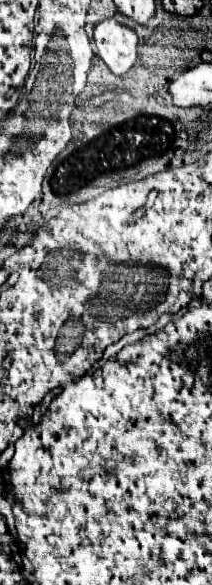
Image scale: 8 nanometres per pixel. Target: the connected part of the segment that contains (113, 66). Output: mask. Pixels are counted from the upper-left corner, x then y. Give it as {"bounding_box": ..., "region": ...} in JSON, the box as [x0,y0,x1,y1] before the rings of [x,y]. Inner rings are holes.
{"bounding_box":[95,18,137,74],"region":[[[107,18],[95,26],[97,56],[113,74],[125,74],[137,60],[137,34]]]}

